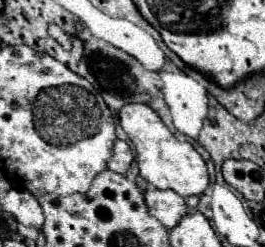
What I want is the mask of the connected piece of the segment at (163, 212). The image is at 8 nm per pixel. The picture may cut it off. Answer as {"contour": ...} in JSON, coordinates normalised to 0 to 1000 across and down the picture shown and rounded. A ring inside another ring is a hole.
{"contour":[[[570,761],[547,777],[547,810],[562,810],[562,858],[623,915],[653,923],[675,891],[713,858],[698,802],[653,769],[600,769]]]}

